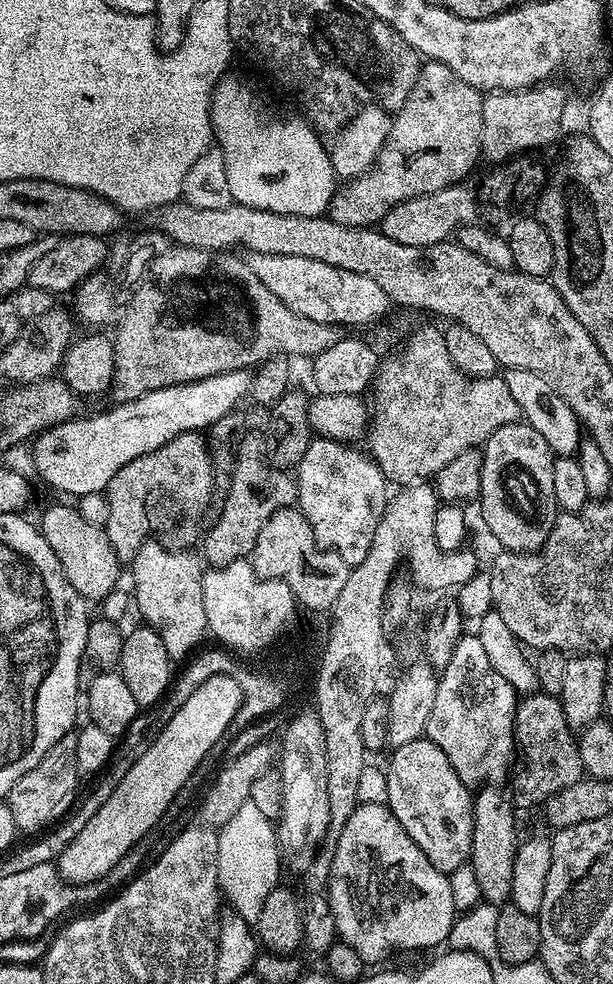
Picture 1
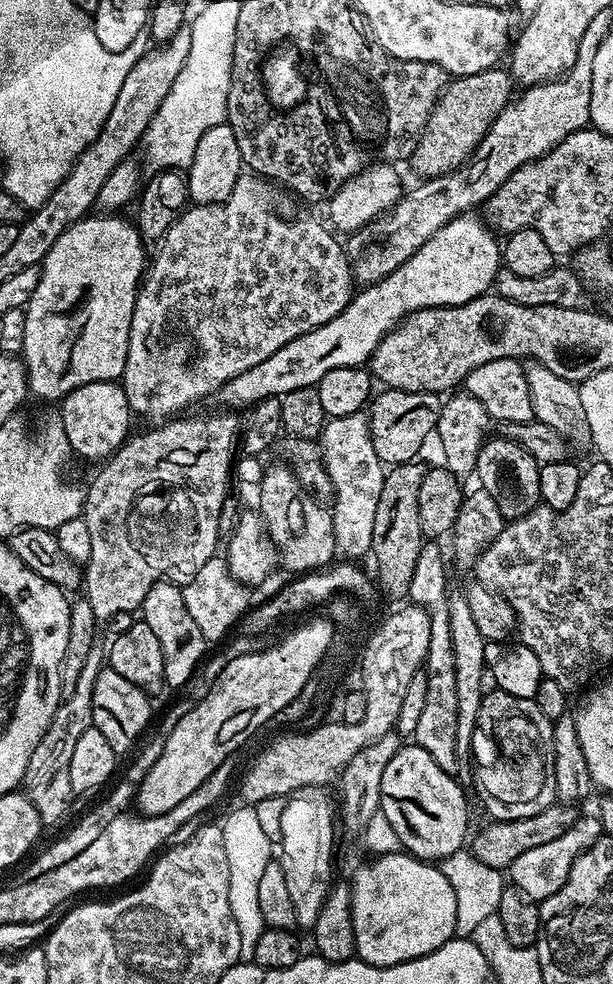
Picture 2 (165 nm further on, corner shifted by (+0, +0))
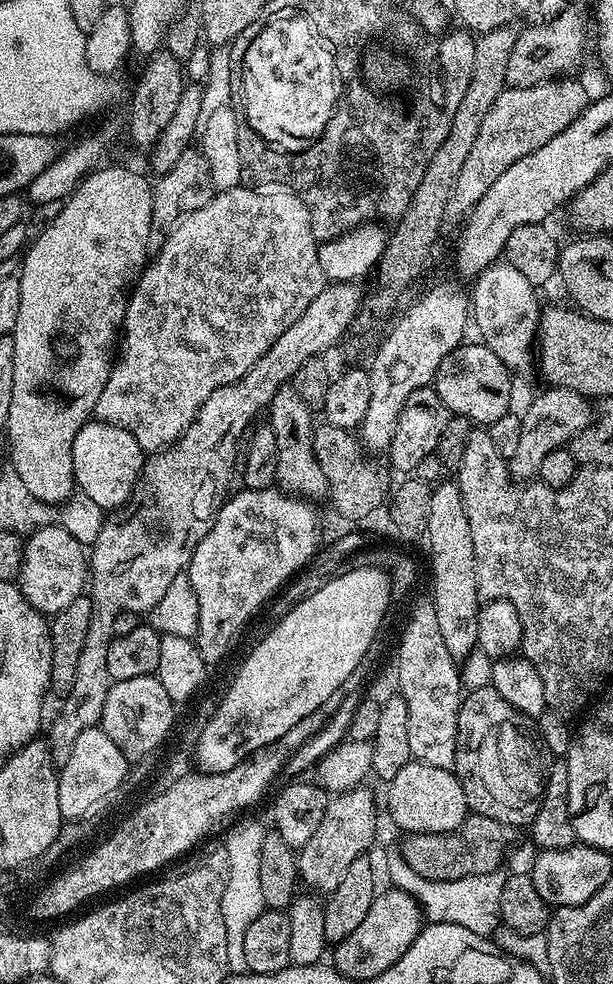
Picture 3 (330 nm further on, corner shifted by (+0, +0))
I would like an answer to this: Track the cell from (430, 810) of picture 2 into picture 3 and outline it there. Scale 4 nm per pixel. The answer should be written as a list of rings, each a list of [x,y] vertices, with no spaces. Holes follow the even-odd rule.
[[[413,762],[402,766],[387,785],[388,812],[398,827],[409,832],[449,832],[461,824],[470,809],[455,771]]]

